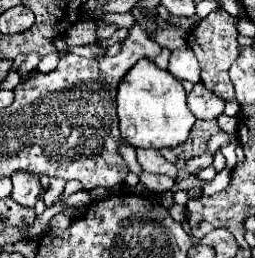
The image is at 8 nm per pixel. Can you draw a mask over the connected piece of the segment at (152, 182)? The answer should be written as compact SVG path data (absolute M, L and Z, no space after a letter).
M142 172L140 174L140 182L152 190L152 192L164 192L164 190L170 190L174 186L174 180L170 176L160 176L160 174L148 174L148 172Z

